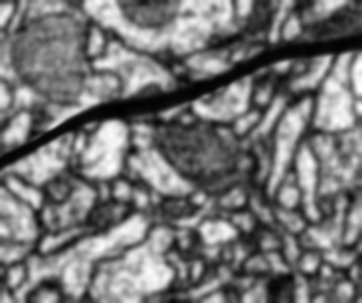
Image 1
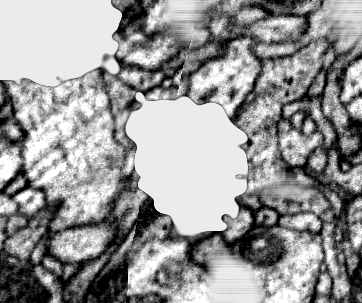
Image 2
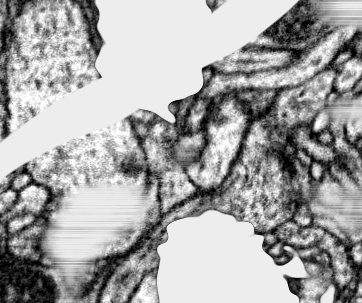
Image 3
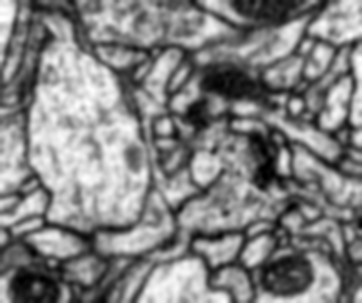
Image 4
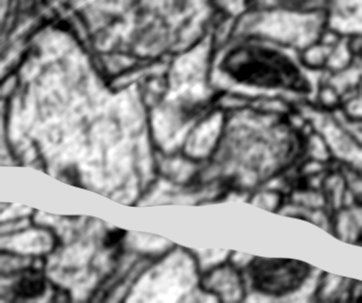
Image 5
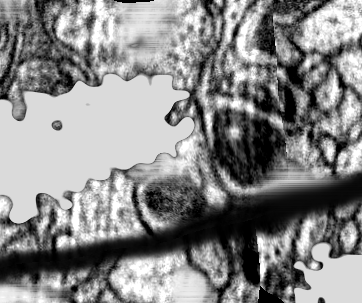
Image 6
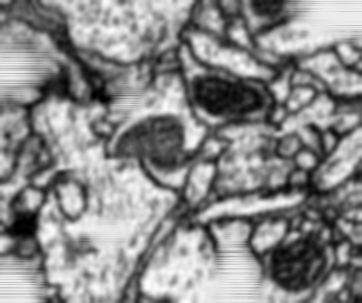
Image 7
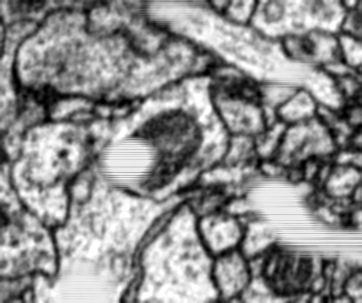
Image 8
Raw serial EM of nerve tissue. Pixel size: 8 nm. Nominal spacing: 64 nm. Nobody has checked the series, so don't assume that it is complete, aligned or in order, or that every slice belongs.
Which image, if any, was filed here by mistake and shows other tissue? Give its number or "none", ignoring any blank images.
1

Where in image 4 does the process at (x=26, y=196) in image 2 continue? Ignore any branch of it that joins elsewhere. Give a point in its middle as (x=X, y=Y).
(x=34, y=204)

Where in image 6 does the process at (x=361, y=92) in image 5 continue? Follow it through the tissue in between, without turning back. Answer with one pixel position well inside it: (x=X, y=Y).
(x=353, y=161)

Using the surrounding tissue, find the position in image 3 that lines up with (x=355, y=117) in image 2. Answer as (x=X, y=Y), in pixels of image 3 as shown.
(x=361, y=148)

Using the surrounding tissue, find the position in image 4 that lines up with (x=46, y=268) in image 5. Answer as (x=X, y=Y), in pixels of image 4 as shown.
(x=57, y=271)

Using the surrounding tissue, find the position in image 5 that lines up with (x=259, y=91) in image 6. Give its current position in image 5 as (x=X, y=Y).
(x=270, y=28)

